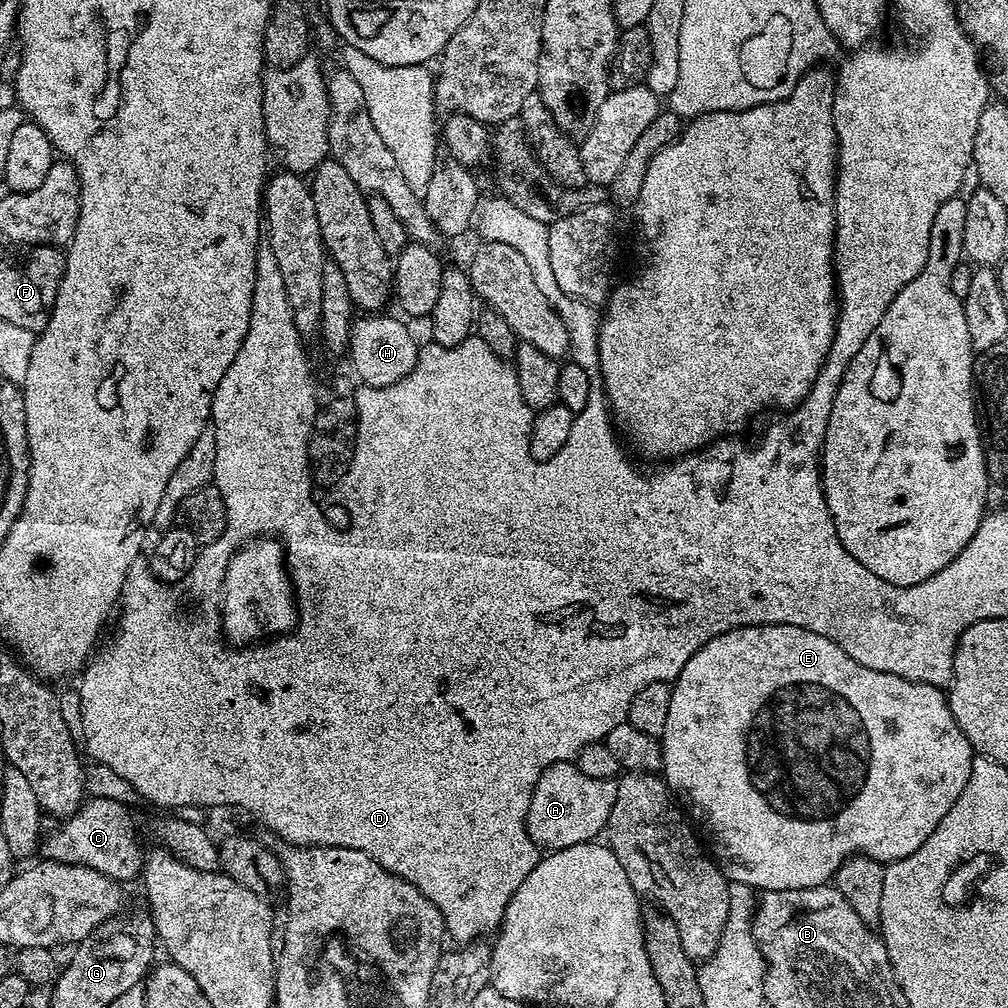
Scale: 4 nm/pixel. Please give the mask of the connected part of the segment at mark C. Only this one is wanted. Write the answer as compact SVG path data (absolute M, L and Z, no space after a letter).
M96 796L85 799L73 816L61 819L52 833L42 840L43 859L57 860L63 864L81 864L98 870L117 882L132 880L141 875L146 852L140 849L136 837L136 824L128 808L112 796Z

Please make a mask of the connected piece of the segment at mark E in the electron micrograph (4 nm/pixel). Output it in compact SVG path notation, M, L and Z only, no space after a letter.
M759 624L758 626L746 626L745 628L730 630L701 646L694 654L694 658L690 658L690 662L686 662L686 666L682 666L682 674L676 676L671 689L672 697L670 698L670 711L666 714L666 730L658 737L660 753L662 754L662 779L681 801L684 799L692 807L692 812L696 815L697 820L695 820L695 823L697 825L700 823L712 835L710 852L716 863L720 865L720 871L728 877L731 883L745 884L761 893L777 892L778 890L802 890L803 888L813 888L819 884L828 884L835 877L838 866L842 866L842 862L849 856L859 854L881 862L891 862L906 858L906 854L914 854L914 850L918 850L918 846L922 846L922 842L926 842L926 838L930 838L930 834L934 834L938 822L942 822L946 810L950 810L950 806L954 806L958 793L964 789L964 784L968 781L969 774L972 773L972 761L974 759L972 745L968 743L965 736L958 734L956 723L950 714L947 695L937 685L907 680L898 674L890 674L862 666L850 654L846 654L846 650L842 650L842 646L838 646L830 638L826 638L822 634L814 634L810 630L802 630L798 626Z

